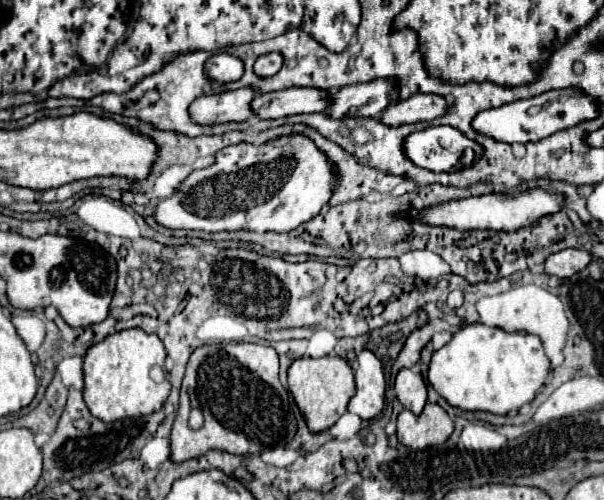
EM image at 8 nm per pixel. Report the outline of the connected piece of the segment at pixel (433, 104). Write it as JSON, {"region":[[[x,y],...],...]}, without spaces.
{"region":[[[417,93],[405,101],[389,105],[383,111],[381,119],[385,119],[385,123],[389,123],[389,125],[433,121],[433,119],[449,113],[449,109],[451,109],[451,103],[445,97],[431,95],[431,93]]]}

